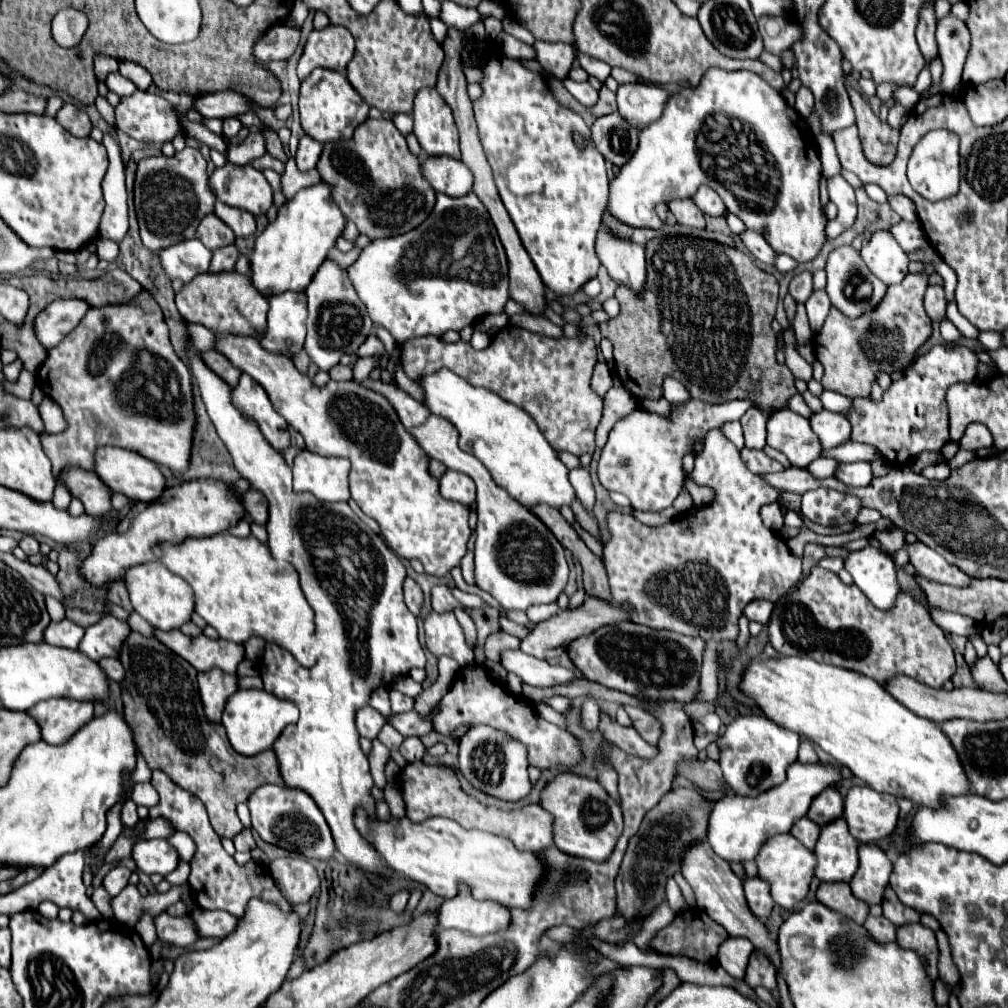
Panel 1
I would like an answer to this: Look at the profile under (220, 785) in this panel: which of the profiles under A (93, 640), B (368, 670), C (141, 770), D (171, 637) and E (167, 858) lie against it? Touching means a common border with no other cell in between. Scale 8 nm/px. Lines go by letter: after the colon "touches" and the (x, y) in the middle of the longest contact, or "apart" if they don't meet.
A: touches (122, 643)
B: touches (279, 766)
C: touches (145, 761)
D: touches (176, 653)
E: apart

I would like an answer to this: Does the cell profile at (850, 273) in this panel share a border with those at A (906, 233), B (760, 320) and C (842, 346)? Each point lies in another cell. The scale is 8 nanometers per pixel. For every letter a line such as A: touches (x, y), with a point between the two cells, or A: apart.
A: apart
B: apart
C: touches (864, 313)

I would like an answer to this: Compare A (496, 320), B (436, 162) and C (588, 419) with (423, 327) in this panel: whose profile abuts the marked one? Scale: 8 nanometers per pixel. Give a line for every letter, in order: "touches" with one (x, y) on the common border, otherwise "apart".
A: touches (489, 313)
B: touches (454, 197)
C: touches (421, 336)

